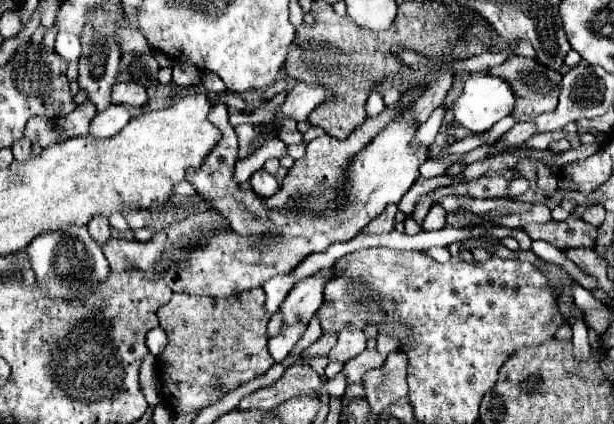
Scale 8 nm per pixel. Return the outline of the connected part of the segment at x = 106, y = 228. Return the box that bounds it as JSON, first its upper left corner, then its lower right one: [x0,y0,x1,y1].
[88,216,110,246]

